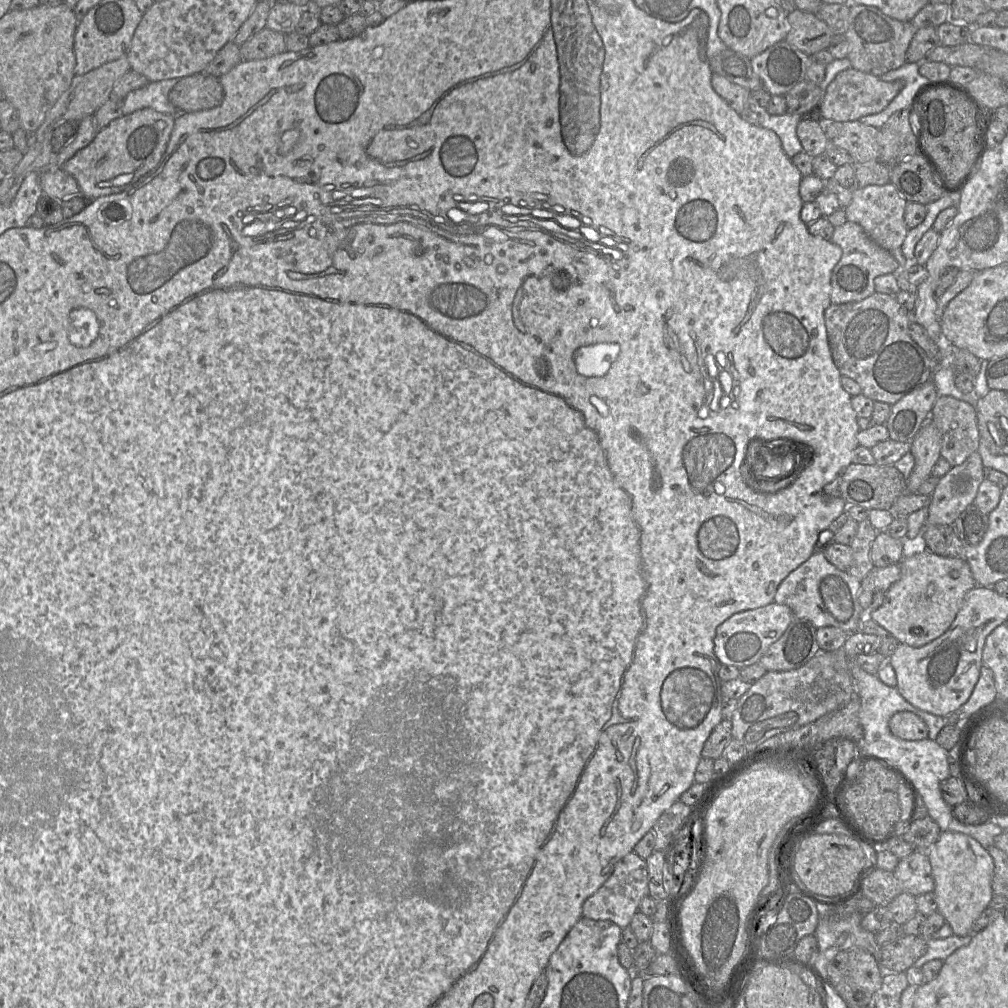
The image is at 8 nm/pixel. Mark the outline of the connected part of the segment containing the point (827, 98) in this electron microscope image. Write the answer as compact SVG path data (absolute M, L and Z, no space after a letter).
M854 68L839 72L829 83L819 104L823 120L827 122L857 121L863 116L883 111L903 88L903 81L886 82L878 76Z

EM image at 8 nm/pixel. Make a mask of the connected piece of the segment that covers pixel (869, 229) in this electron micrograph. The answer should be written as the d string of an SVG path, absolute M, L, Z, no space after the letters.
M887 183L853 189L851 202L844 211L847 221L859 224L876 244L892 252L901 247L909 231L904 222L906 205L907 201L898 193L895 186Z

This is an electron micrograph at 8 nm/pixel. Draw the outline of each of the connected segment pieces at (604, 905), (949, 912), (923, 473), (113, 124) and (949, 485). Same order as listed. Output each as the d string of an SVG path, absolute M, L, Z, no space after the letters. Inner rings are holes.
M633 851L615 865L605 883L585 900L582 917L592 920L608 920L623 929L629 927L633 916L638 912L641 900L646 896L649 896L647 864Z
M942 832L937 842L927 851L934 878L934 895L938 912L958 936L974 935L972 926L981 913L988 907L992 897L994 862L988 851L972 837L959 832Z
M931 415L926 419L918 433L910 442L910 453L913 455L915 464L907 480L907 493L916 494L920 485L931 476L931 471L937 460L941 457L941 436L936 425L931 421Z
M151 108L112 120L93 141L67 160L62 168L77 181L87 200L123 192L152 172L161 162L174 128L175 117Z
M976 451L939 479L926 507L926 525L951 525L973 504L983 480L984 466L981 455Z

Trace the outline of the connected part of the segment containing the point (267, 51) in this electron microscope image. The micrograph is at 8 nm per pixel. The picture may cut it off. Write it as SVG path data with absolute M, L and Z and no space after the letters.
M265 27L239 46L242 61L270 58L286 51L285 35Z

